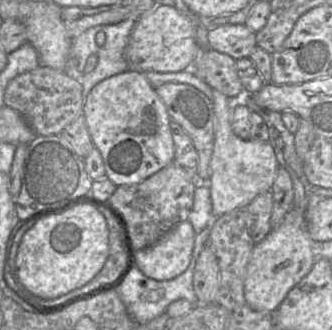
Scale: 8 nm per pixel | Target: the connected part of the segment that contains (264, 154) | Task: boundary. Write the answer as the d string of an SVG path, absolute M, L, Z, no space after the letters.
M213 89L212 102L215 112L215 139L208 186L215 218L236 209L244 209L259 194L271 190L279 165L269 142L241 139L232 131L232 100Z

